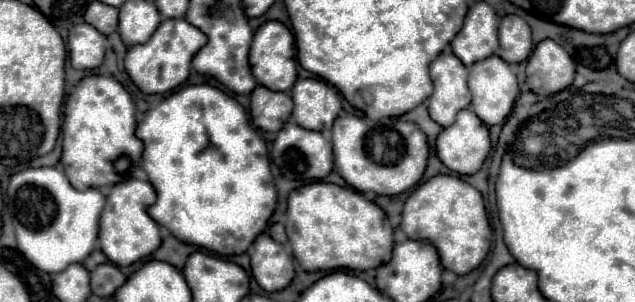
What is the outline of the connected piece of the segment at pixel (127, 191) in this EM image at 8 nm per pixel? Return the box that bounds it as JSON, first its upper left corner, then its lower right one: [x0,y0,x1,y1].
[99,179,161,267]

